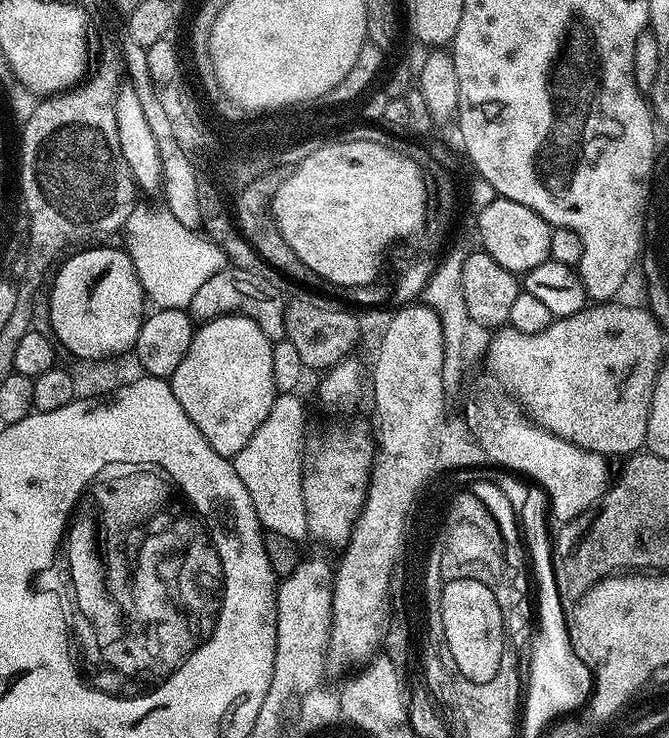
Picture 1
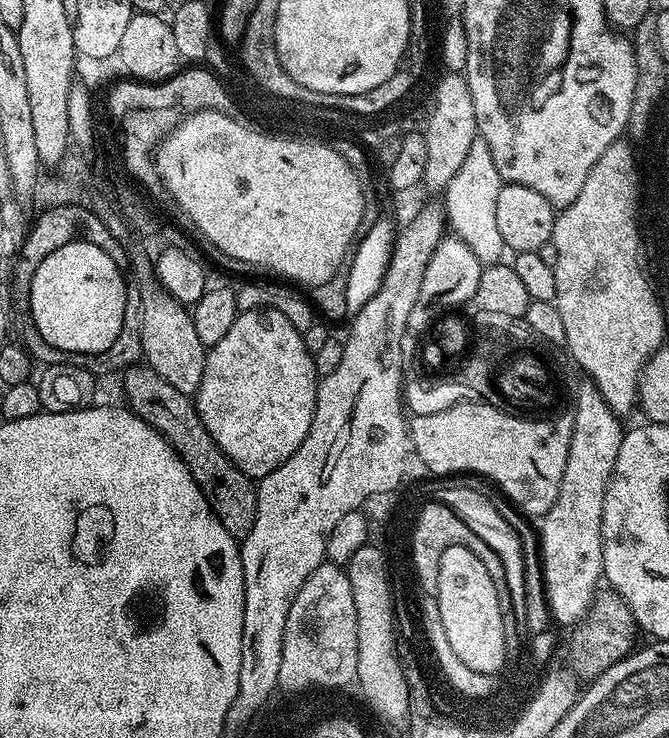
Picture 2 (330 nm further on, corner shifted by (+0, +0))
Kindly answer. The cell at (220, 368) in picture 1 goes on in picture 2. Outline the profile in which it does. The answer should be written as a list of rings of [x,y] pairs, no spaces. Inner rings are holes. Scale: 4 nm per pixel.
[[[259,308],[239,313],[234,326],[230,326],[230,330],[213,348],[207,349],[205,369],[202,372],[201,384],[194,395],[194,403],[202,418],[202,426],[206,426],[206,430],[210,430],[210,438],[214,438],[214,442],[218,442],[218,450],[222,450],[222,454],[226,454],[226,458],[230,458],[230,462],[234,462],[234,466],[238,466],[238,470],[242,470],[250,477],[259,478],[278,470],[278,466],[282,466],[286,462],[286,458],[290,458],[294,454],[294,450],[298,450],[298,446],[302,446],[302,442],[310,430],[310,422],[314,418],[317,387],[316,362],[313,353],[306,350],[302,333],[281,314],[280,309]]]

